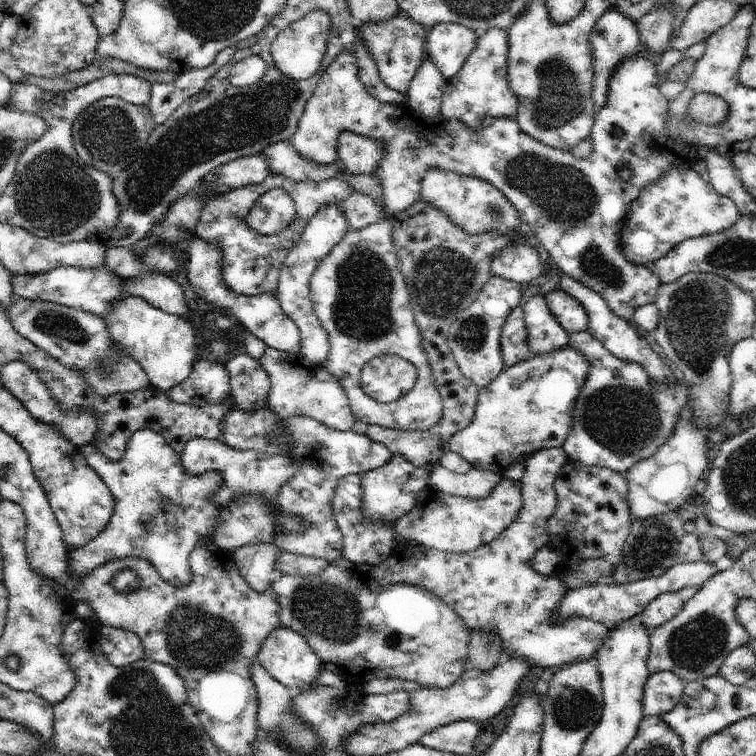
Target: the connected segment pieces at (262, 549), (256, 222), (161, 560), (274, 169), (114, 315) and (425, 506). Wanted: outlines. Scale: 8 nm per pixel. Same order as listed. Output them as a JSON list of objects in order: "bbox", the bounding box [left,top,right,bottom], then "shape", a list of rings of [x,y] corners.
[{"bbox":[233,544,281,592],"shape":[[[245,544],[233,551],[233,558],[248,586],[265,592],[271,586],[270,574],[275,569],[280,553],[281,550],[274,544]]]},{"bbox":[246,188,296,234],"shape":[[[272,188],[256,200],[246,216],[248,226],[258,234],[280,234],[296,215],[294,200],[283,188]]]},{"bbox":[70,430,222,586],"shape":[[[137,430],[132,438],[127,442],[126,450],[122,460],[114,462],[106,458],[104,454],[98,452],[94,444],[83,446],[81,448],[82,456],[93,468],[98,476],[108,486],[114,497],[114,514],[108,522],[108,526],[96,535],[92,542],[78,550],[70,551],[70,574],[74,580],[84,578],[86,574],[92,574],[94,570],[104,566],[106,563],[116,559],[136,557],[149,560],[157,571],[159,571],[166,582],[172,586],[188,586],[192,578],[192,572],[189,565],[189,554],[192,552],[200,538],[209,538],[218,528],[218,512],[220,507],[216,506],[214,494],[218,492],[219,486],[222,486],[222,476],[218,472],[206,472],[202,476],[190,476],[186,474],[181,455],[166,442],[161,433],[154,430]]]},{"bbox":[262,141,338,182],"shape":[[[280,141],[266,147],[262,156],[268,162],[270,174],[290,178],[294,182],[312,180],[312,182],[324,182],[330,178],[338,179],[338,168],[334,166],[318,166],[312,161],[306,162],[288,141]]]},{"bbox":[104,295,197,393],"shape":[[[127,295],[114,302],[114,310],[104,316],[104,322],[108,326],[108,334],[114,342],[114,346],[118,346],[122,350],[122,354],[128,354],[130,358],[134,358],[134,362],[138,362],[155,389],[166,393],[167,390],[173,389],[186,380],[192,372],[197,356],[196,330],[194,330],[192,322],[188,322],[183,316],[160,310],[148,304],[144,298]]]},{"bbox":[396,478,523,554],"shape":[[[501,478],[488,498],[470,500],[461,496],[452,496],[428,485],[418,493],[417,505],[411,513],[396,523],[396,542],[402,540],[420,544],[424,548],[462,554],[474,552],[477,548],[492,542],[518,518],[523,505],[521,481]]]}]

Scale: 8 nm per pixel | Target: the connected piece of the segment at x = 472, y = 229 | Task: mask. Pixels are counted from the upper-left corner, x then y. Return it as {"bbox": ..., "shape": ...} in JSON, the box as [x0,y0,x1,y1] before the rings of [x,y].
{"bbox":[419,170,527,246],"shape":[[[428,170],[423,178],[419,200],[426,202],[426,206],[434,206],[442,214],[446,214],[454,226],[460,226],[468,234],[486,234],[486,232],[490,232],[494,236],[512,234],[512,238],[514,238],[512,245],[514,246],[525,245],[527,241],[526,228],[522,225],[518,210],[510,204],[510,200],[498,188],[488,181],[456,174],[449,170]]]}

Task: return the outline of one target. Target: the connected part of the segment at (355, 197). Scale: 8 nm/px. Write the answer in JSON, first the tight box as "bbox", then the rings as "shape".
{"bbox":[338,191,390,230],"shape":[[[354,191],[354,194],[338,205],[340,212],[344,214],[346,222],[349,222],[348,230],[362,230],[366,226],[390,217],[385,213],[384,205],[376,204],[372,196]]]}

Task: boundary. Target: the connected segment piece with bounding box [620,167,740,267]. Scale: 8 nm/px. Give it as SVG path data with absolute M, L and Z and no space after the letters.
M672 168L656 182L644 186L640 196L630 204L629 216L620 228L620 248L628 262L651 267L674 246L704 234L722 234L740 218L734 202L714 190L712 183L693 168Z

